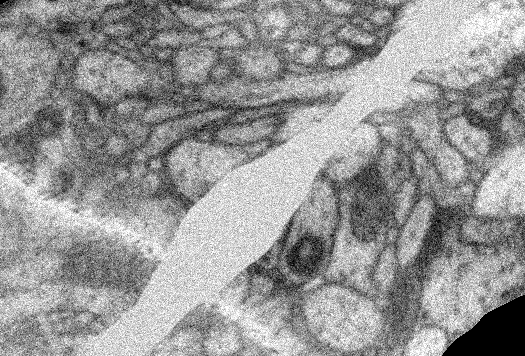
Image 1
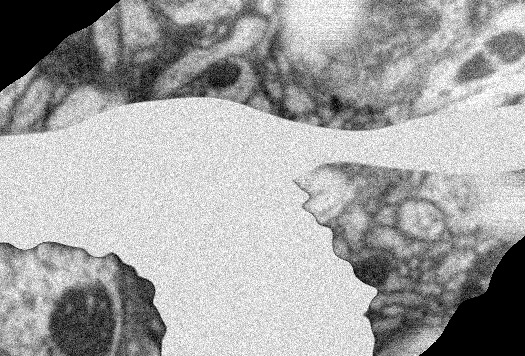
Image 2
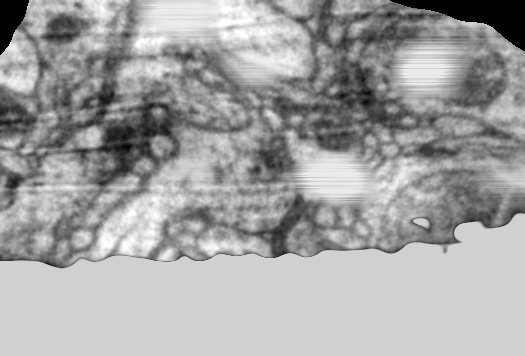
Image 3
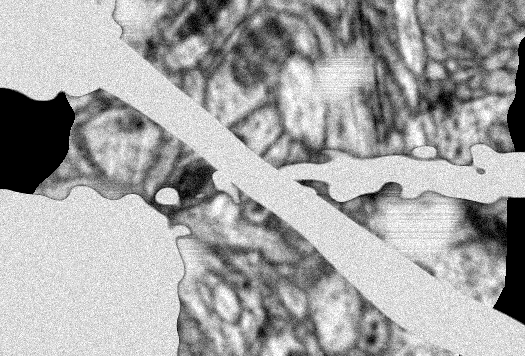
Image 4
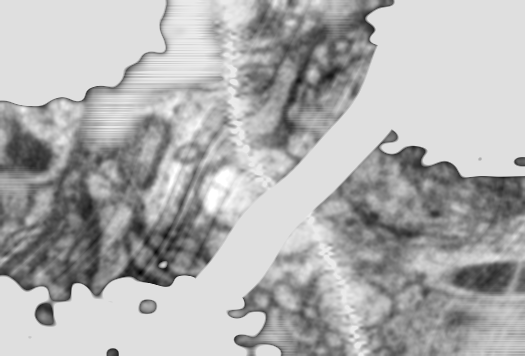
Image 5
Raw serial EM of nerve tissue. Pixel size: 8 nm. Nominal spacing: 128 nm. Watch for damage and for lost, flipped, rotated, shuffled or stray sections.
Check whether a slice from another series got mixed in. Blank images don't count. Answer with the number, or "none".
none

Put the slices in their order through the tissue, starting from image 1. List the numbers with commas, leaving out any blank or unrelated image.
1, 4, 5, 2, 3

